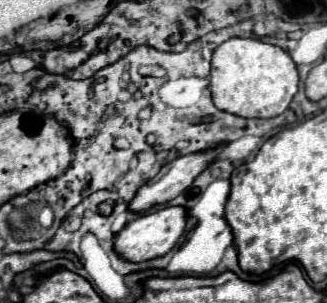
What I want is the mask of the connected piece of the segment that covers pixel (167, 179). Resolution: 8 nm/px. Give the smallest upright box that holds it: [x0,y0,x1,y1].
[129,145,223,213]

